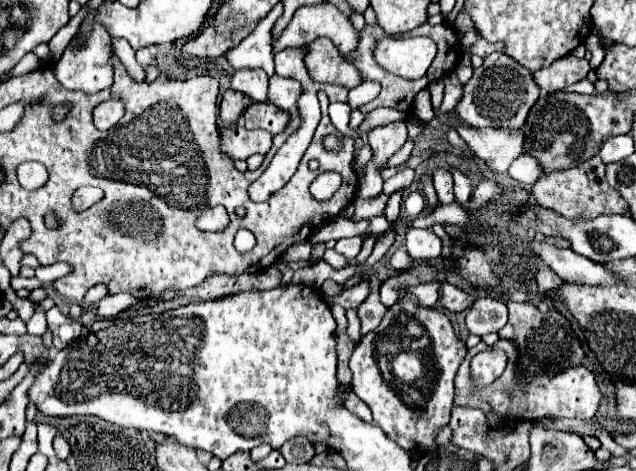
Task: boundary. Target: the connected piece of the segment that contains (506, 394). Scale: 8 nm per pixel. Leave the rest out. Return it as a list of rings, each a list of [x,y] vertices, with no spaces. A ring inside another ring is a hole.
[[[499,339],[495,343],[495,347],[503,349],[507,353],[507,369],[503,371],[503,375],[483,389],[473,385],[469,363],[477,353],[485,351],[485,343],[475,345],[473,349],[467,351],[467,357],[459,365],[459,371],[457,371],[455,405],[477,407],[485,413],[495,411],[503,419],[505,417],[517,417],[517,421],[519,419],[521,421],[525,421],[525,419],[535,421],[535,419],[543,419],[543,417],[555,417],[555,419],[591,419],[591,417],[595,417],[599,403],[601,403],[601,389],[599,389],[595,371],[579,365],[577,369],[565,369],[557,377],[523,377],[523,375],[517,375],[517,367],[515,367],[517,347],[511,341],[505,341],[505,339]]]

